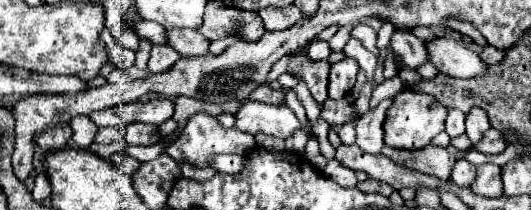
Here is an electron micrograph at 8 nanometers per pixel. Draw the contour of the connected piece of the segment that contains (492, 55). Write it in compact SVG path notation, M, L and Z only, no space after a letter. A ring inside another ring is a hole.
M485 46L479 56L481 56L481 60L483 60L485 64L495 64L495 62L499 62L499 60L505 56L505 52L503 52L503 50L495 50L493 46Z

